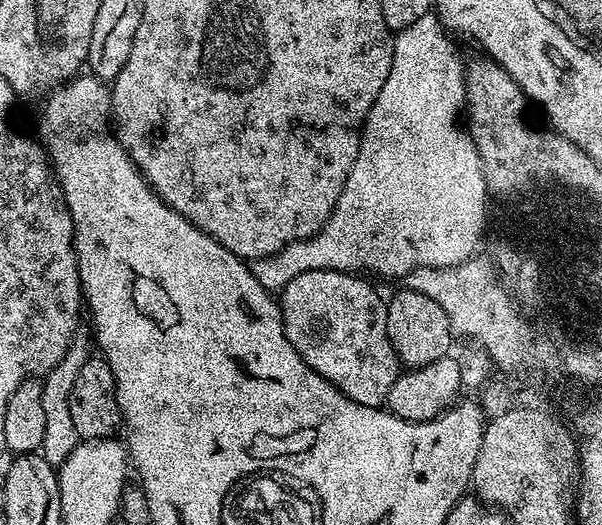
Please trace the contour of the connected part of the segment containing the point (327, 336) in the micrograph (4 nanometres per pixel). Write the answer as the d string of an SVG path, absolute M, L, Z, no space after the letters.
M347 271L302 273L278 292L278 302L284 336L294 345L298 357L350 401L383 408L402 364L386 333L385 300L380 300L379 293L367 281Z

